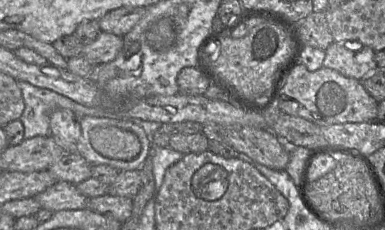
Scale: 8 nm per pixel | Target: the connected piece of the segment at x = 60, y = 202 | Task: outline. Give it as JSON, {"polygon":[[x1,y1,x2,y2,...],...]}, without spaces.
{"polygon":[[56,182,34,197,42,209,51,210,54,213,86,209,89,203,89,199,78,191,76,185,69,182]]}

